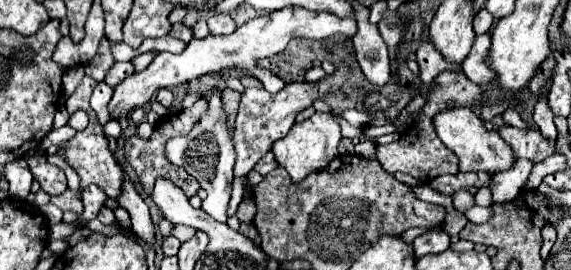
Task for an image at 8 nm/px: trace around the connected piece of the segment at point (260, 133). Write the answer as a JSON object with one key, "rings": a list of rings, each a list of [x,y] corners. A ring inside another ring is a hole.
{"rings":[[[342,64],[334,72],[334,76],[326,76],[318,84],[308,84],[308,82],[286,84],[284,90],[280,90],[278,94],[270,94],[264,88],[246,88],[240,98],[240,106],[238,106],[238,114],[236,114],[238,126],[234,128],[236,130],[236,134],[234,134],[234,146],[236,146],[234,176],[248,176],[248,172],[254,170],[256,162],[270,150],[270,146],[278,138],[288,134],[298,112],[302,112],[306,106],[310,106],[312,100],[322,98],[326,92],[340,88],[348,78],[350,78],[350,70],[346,64]]]}

